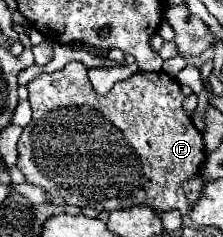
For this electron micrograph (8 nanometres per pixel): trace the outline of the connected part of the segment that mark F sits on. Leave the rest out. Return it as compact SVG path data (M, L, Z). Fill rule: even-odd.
M72 61L60 71L42 73L36 79L32 79L28 83L28 101L30 101L30 107L32 107L32 121L24 127L24 133L18 141L18 163L16 163L16 167L24 173L26 183L38 185L46 191L48 203L92 207L96 211L106 211L106 213L118 211L118 209L128 209L128 207L134 207L134 205L148 205L156 211L172 211L172 209L178 209L182 213L192 211L192 203L186 199L186 195L182 191L182 181L198 173L200 163L206 159L206 149L204 149L202 133L192 125L192 121L188 119L188 115L182 109L184 95L182 95L180 85L174 77L170 77L162 71L160 73L136 73L136 75L124 79L124 81L118 81L106 95L100 95L100 93L94 91L94 87L88 79L88 67L80 61Z

